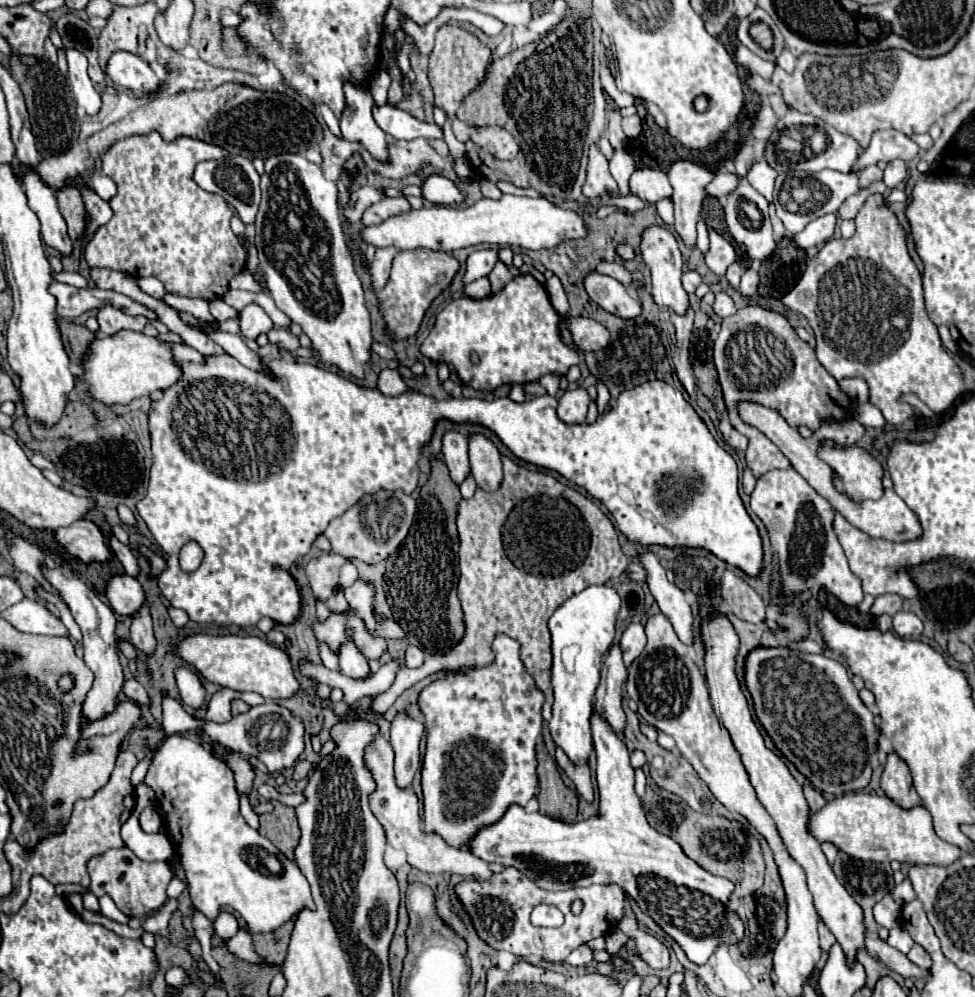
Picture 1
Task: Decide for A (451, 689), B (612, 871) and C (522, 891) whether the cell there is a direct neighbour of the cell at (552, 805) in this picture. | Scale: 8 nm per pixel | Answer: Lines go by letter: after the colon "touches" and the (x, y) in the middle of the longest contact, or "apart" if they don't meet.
A: touches (536, 767)
B: touches (555, 818)
C: apart

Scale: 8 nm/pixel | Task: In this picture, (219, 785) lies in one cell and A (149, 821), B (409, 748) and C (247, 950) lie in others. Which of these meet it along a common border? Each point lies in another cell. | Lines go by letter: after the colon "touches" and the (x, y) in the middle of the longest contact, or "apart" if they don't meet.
A: touches (158, 813)
B: apart
C: touches (247, 932)

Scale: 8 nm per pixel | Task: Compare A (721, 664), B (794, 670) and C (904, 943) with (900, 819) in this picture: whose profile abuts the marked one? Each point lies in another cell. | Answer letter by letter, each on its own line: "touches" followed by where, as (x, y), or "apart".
A: touches (808, 831)
B: touches (846, 792)
C: apart

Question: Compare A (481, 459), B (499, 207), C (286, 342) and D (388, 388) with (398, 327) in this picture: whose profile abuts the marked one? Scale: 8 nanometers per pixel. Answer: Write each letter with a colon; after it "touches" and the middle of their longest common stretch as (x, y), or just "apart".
A: apart
B: touches (426, 248)
C: apart
D: apart

